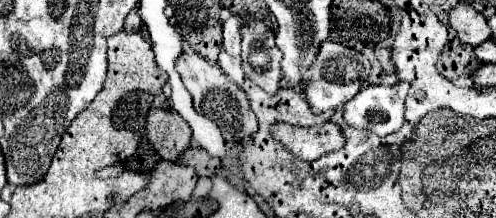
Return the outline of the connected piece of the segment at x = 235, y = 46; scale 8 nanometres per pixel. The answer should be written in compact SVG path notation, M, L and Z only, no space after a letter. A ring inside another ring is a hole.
M230 16L224 22L224 30L222 30L222 38L224 38L224 50L232 56L240 56L240 28L242 22L238 22L236 16Z

